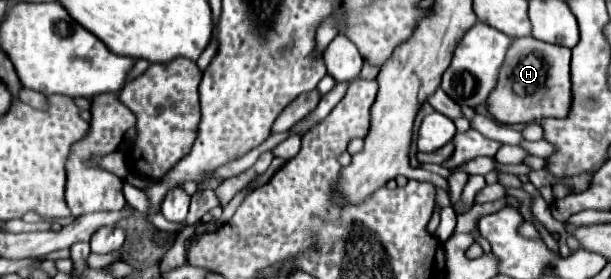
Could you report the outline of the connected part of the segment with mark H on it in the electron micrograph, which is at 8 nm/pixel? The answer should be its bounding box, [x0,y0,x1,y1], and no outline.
[486,36,572,124]

